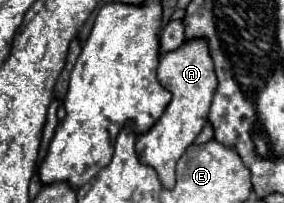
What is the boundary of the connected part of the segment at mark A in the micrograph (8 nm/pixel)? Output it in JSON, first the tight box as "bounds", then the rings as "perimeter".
{"bounds":[137,37,217,187],"perimeter":[[[205,37],[187,39],[181,47],[163,53],[157,69],[157,79],[171,91],[173,97],[163,115],[159,117],[159,121],[149,131],[137,137],[137,155],[145,165],[157,171],[163,187],[173,187],[175,165],[207,123],[211,99],[217,89],[217,75],[209,53],[209,41]]]}

